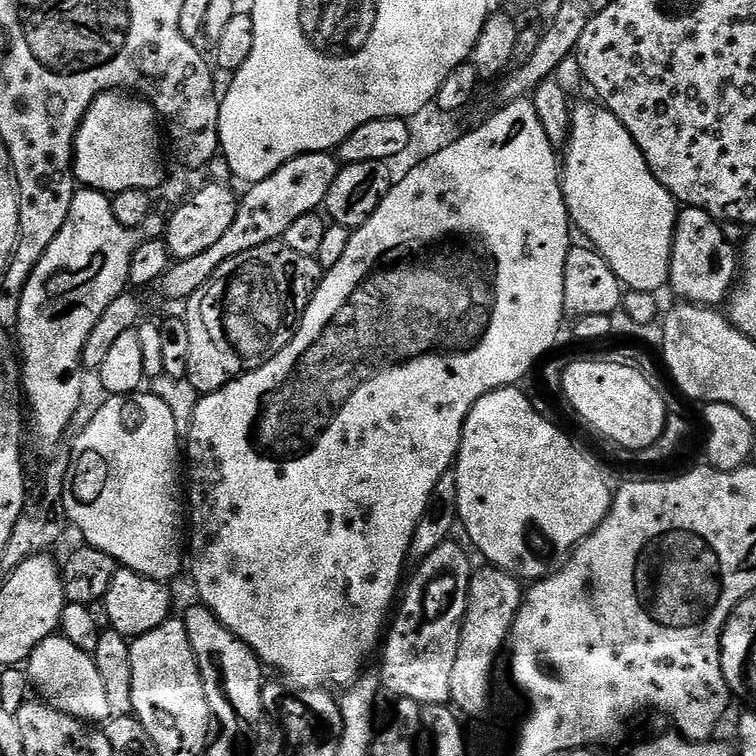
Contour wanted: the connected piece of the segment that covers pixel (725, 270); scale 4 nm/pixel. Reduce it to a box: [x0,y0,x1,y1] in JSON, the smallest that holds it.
[668,208,741,306]

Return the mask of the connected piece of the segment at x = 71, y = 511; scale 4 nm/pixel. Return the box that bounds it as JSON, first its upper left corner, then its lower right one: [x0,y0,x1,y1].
[62,390,186,582]

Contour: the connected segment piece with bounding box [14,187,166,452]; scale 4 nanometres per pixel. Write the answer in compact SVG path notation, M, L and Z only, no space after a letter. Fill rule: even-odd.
M81 187L70 202L70 214L66 214L66 222L62 230L58 230L58 238L50 242L46 254L38 262L38 266L30 274L22 294L22 306L18 310L18 318L14 325L18 337L18 356L22 361L22 392L26 404L32 407L32 424L30 420L30 436L34 438L37 448L42 452L52 451L62 440L64 432L76 416L80 408L80 395L84 392L84 376L80 359L86 346L86 338L90 338L90 330L94 330L94 322L129 287L128 275L130 262L134 258L134 250L147 240L158 240L165 235L166 220L162 215L153 214L136 228L127 228L114 218L112 201L105 193L96 188Z

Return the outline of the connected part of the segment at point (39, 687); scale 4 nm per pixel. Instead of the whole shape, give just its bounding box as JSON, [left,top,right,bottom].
[26,635,114,724]

